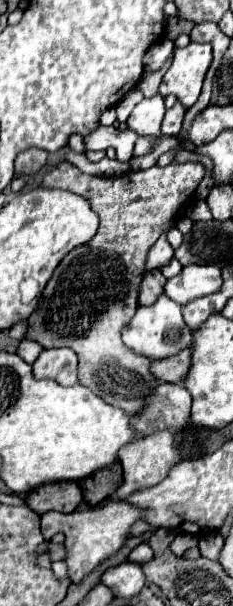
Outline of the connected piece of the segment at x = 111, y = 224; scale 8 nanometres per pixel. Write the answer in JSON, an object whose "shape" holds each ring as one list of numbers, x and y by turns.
{"shape":[[64,161,54,167,44,177,44,187,60,187,74,191,88,199,94,213,100,217,98,233,84,245,74,247,56,267,52,279,48,281,42,297,38,299,36,309,28,317,28,333,26,339,38,341,44,349,50,347,70,347,76,351,78,363,78,381,86,385,90,391,98,393,106,403,124,409,128,415,140,415,146,407,146,395,152,393,160,381,150,371,150,359,134,355,122,343,122,329,130,321,130,315,138,309,138,293,144,277,146,255,156,239,168,231,170,223,176,223,178,217,190,207,190,201,196,195,200,181,206,175,206,167,202,163,170,163,168,167,150,167,146,171,128,171,122,177,92,177,82,173,72,163]]}

